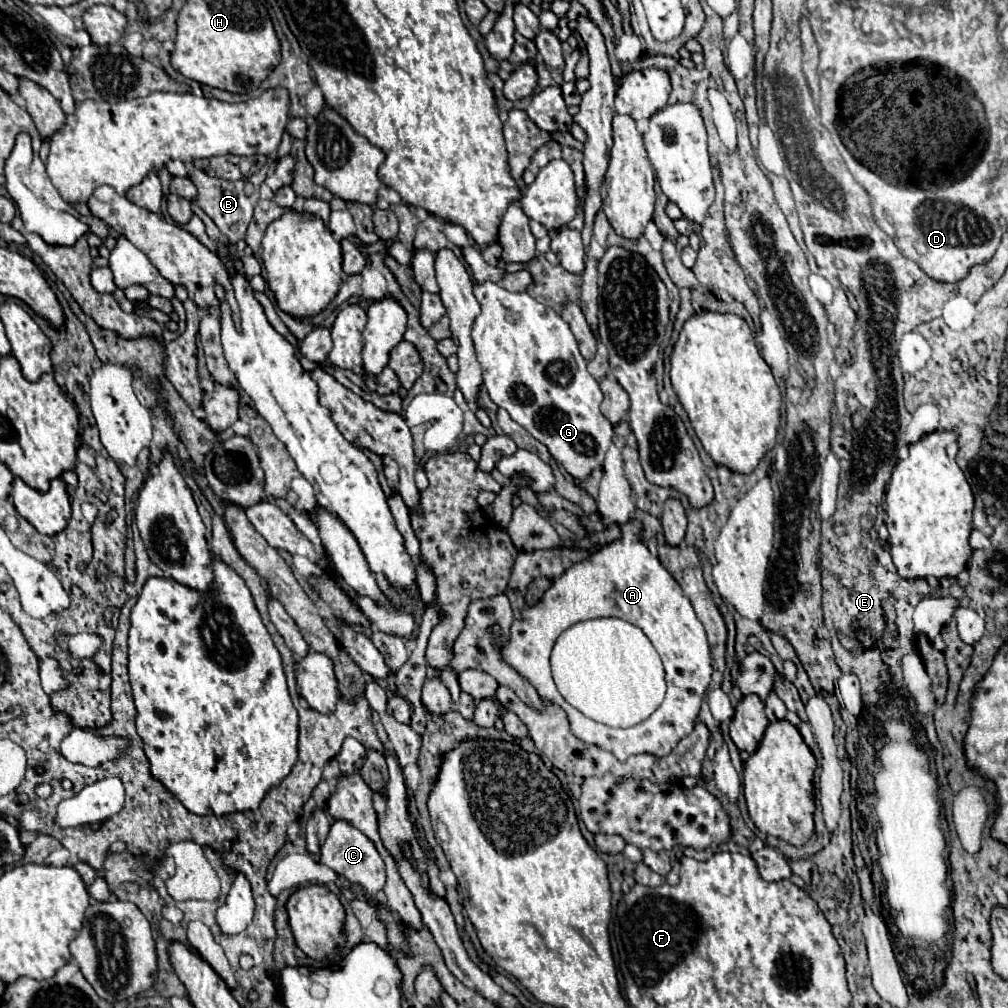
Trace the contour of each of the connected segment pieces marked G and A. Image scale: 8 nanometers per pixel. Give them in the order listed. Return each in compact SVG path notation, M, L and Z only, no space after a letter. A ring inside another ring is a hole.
M484 282L474 286L474 296L480 302L482 312L474 322L472 340L484 372L488 396L498 408L504 408L514 422L518 422L538 442L542 442L550 450L552 458L556 458L568 470L568 474L580 480L588 478L594 468L602 466L604 454L608 450L608 430L614 428L600 414L602 390L588 374L586 360L580 356L580 350L576 364L576 338L570 326L552 308L530 298L526 292L508 292L494 282Z
M636 520L622 524L620 540L600 548L556 578L542 600L532 608L524 608L522 620L512 622L510 640L502 648L504 660L516 668L518 674L530 680L542 698L552 700L566 710L572 732L580 740L612 752L620 762L632 754L644 752L654 756L670 754L678 740L692 732L694 720L700 712L702 696L712 676L712 656L704 626L698 620L690 600L684 596L680 584L660 564L660 560L650 554L646 544L638 540L640 528L640 522ZM606 616L624 618L626 622L638 626L660 654L666 672L668 690L664 702L644 722L630 728L610 728L580 714L580 710L562 698L550 672L550 652L556 644L556 638L576 622Z

